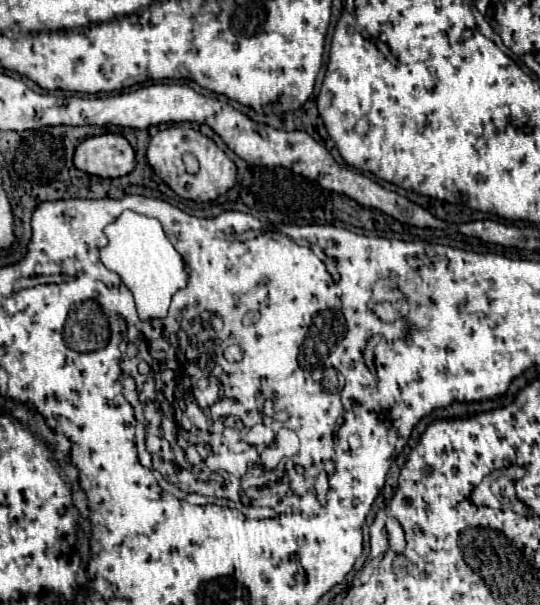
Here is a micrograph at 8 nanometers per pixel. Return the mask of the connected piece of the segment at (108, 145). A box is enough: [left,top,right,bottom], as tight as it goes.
[74,134,134,178]

